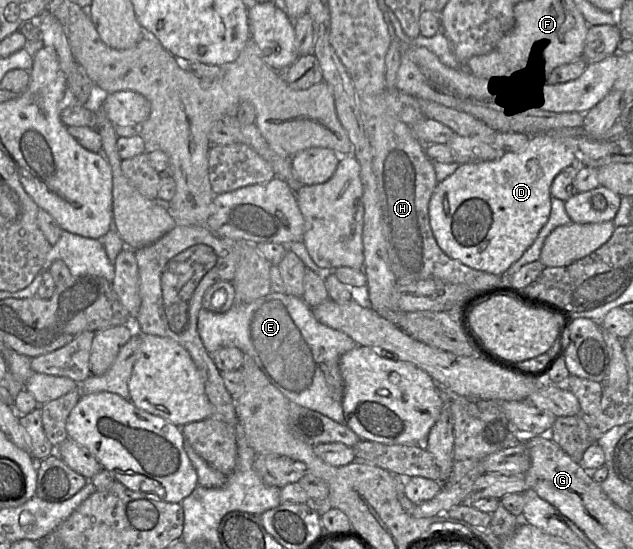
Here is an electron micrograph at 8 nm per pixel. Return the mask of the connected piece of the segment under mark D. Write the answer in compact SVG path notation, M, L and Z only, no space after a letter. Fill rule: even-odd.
M538 133L531 136L527 147L521 152L501 152L500 157L496 160L460 164L454 173L437 184L429 202L430 225L438 245L449 257L458 260L466 266L491 274L504 274L507 269L530 247L542 227L548 221L551 212L552 198L550 187L553 179L564 168L574 164L576 164L576 156L574 152L548 133Z

